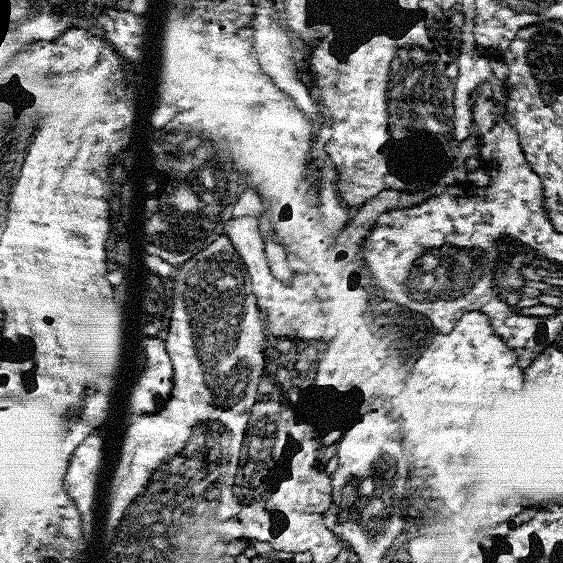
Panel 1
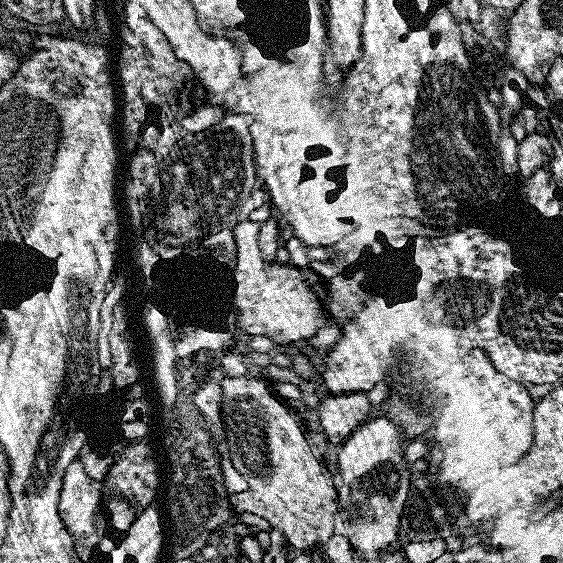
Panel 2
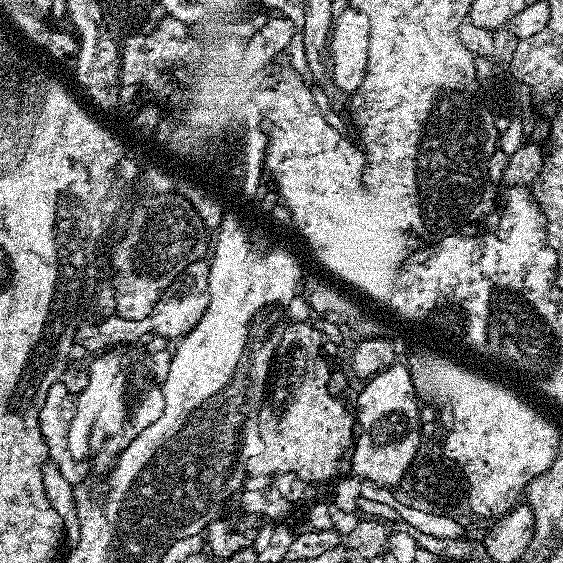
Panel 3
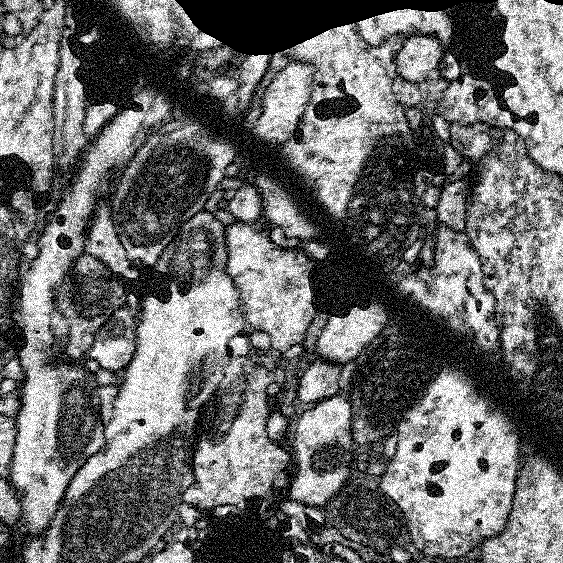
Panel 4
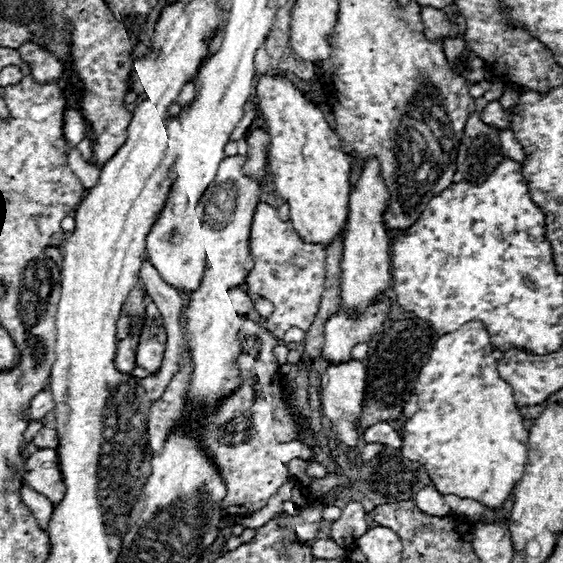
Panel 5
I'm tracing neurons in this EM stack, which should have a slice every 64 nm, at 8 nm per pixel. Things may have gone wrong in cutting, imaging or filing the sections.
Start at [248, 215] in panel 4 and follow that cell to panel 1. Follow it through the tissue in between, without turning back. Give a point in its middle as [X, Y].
[277, 257]

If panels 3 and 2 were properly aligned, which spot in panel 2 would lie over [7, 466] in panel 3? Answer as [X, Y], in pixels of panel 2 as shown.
[24, 556]

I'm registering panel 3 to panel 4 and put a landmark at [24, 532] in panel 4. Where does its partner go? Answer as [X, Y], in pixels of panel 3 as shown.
[77, 517]

